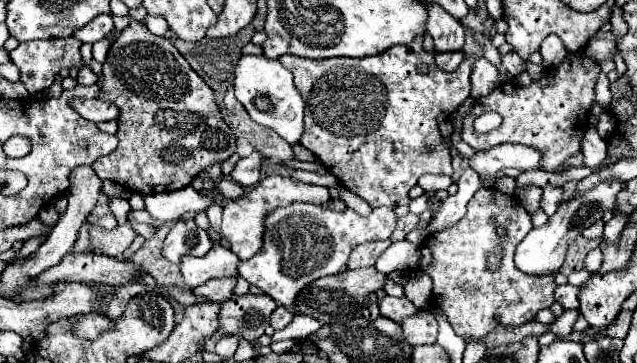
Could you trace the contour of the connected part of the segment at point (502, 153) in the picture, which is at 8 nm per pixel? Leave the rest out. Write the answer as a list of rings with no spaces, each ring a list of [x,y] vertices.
[[[500,144],[490,150],[478,150],[470,158],[470,168],[476,170],[484,186],[494,186],[494,174],[504,168],[536,170],[540,152],[522,144]]]

